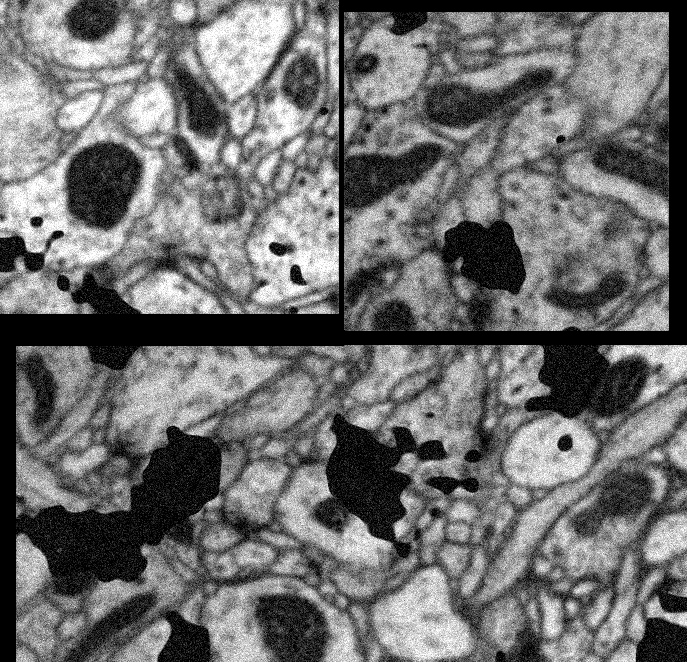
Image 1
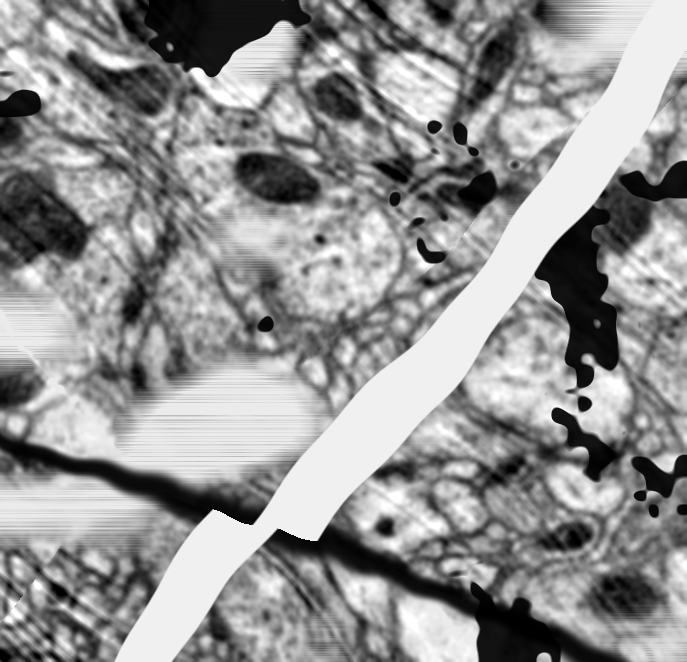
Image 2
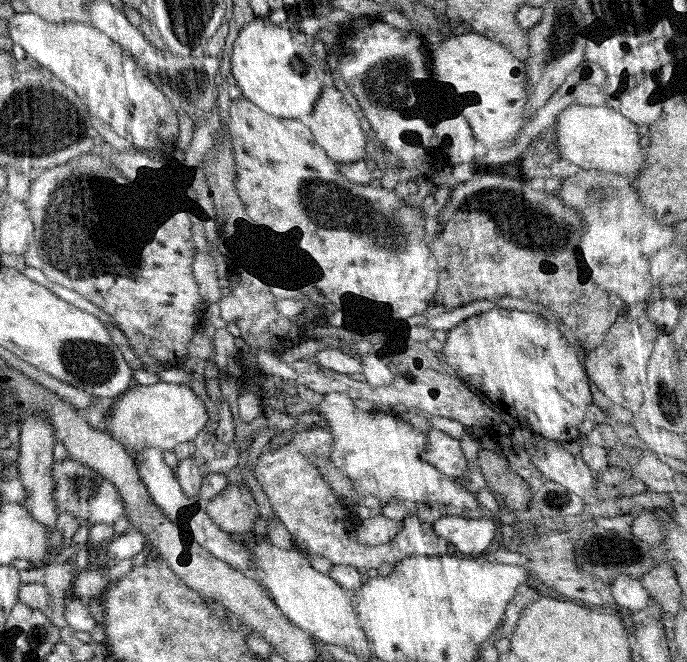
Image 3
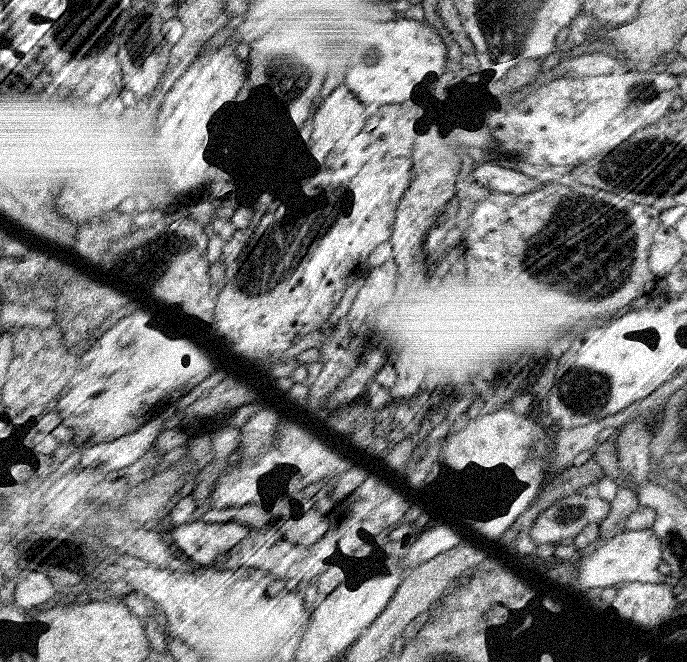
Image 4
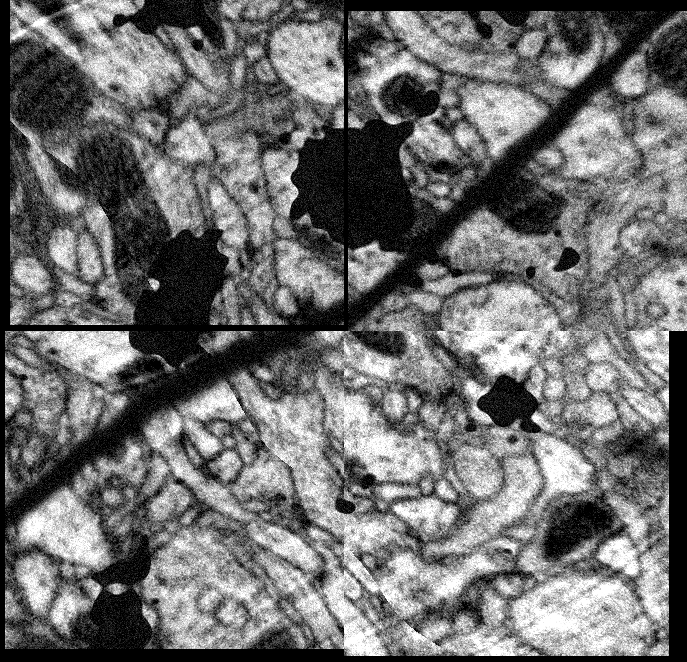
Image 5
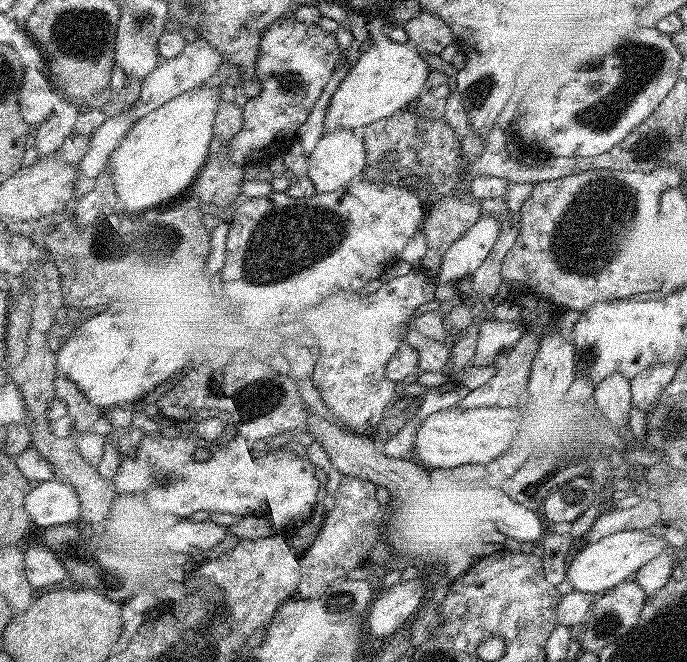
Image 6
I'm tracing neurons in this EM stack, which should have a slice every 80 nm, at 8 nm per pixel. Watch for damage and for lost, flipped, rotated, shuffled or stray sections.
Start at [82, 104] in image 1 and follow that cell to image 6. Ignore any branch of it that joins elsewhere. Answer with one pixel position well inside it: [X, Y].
[39, 95]

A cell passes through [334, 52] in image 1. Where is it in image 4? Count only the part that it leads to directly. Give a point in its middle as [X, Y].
[338, 121]

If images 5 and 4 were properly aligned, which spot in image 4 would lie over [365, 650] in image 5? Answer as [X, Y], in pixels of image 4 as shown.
[309, 644]

